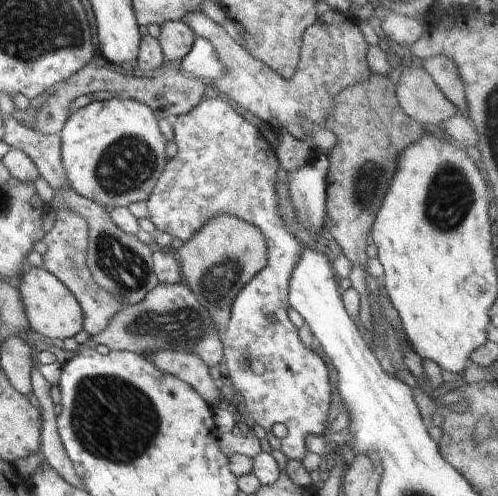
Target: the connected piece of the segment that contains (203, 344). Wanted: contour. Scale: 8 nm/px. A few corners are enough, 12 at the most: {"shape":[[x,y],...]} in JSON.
{"shape":[[159,282],[92,339],[151,357],[224,350],[209,311],[182,282]]}

